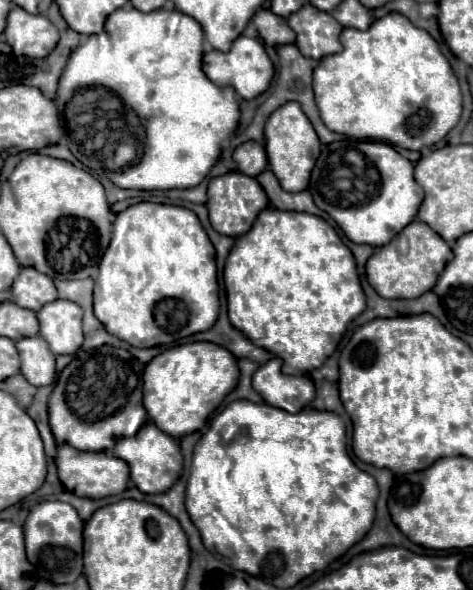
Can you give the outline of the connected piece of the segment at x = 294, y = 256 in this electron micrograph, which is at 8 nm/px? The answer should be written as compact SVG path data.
M265 208L253 228L231 248L223 278L233 326L239 328L253 344L279 356L283 360L285 374L305 374L321 368L341 342L347 324L365 310L365 292L361 288L351 250L327 220L307 212Z

